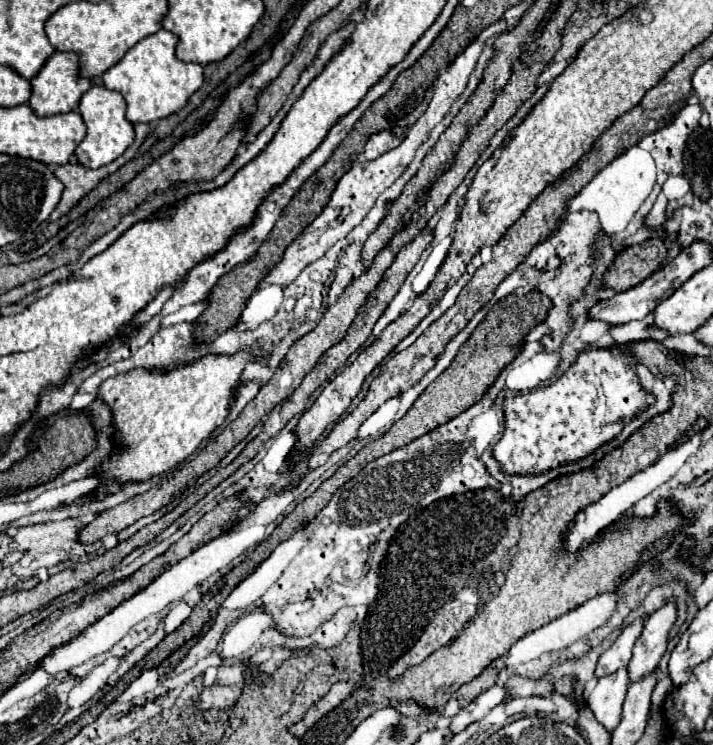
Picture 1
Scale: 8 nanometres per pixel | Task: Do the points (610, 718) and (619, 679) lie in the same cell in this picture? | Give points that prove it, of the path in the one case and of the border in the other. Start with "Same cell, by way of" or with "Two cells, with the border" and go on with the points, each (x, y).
Same cell, by way of (613, 699)

